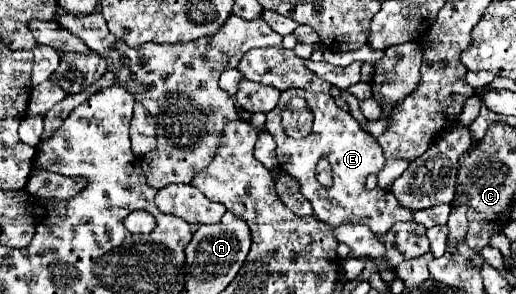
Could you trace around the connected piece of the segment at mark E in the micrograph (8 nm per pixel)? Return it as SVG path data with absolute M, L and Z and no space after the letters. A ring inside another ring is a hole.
M289 88L281 92L277 108L273 108L273 112L267 114L265 130L275 138L275 144L277 144L275 152L277 152L281 170L299 182L301 194L311 202L313 218L317 218L319 222L325 222L331 226L339 226L345 222L365 224L367 228L371 228L373 234L385 236L395 222L405 222L413 218L413 212L401 208L390 190L365 188L365 178L373 172L379 172L385 166L381 146L371 134L361 130L359 122L347 110L341 110L335 104L331 94L305 92L297 88ZM293 96L303 96L315 114L315 128L303 140L289 138L281 126L281 112ZM323 156L329 158L329 164L331 164L331 172L333 172L331 186L321 186L315 178L315 166Z

